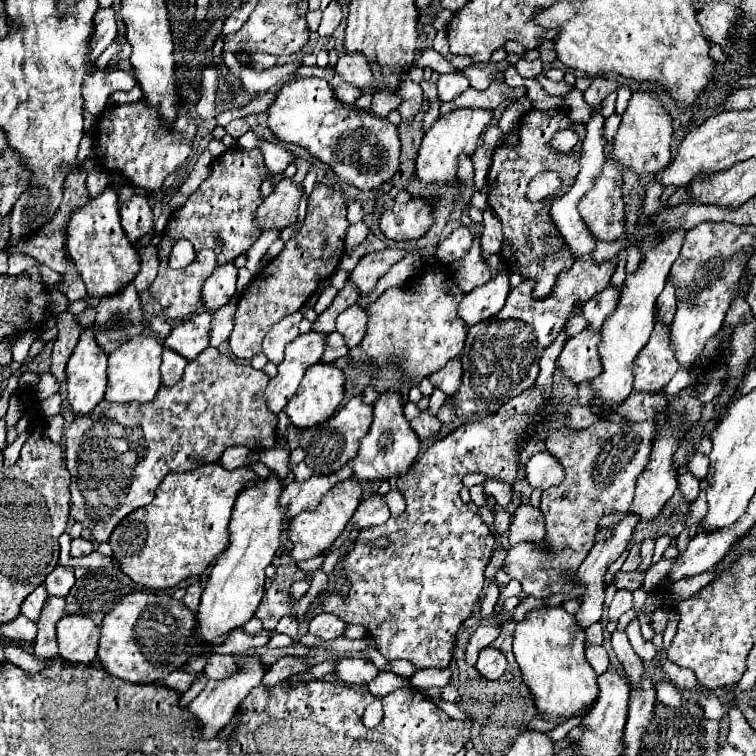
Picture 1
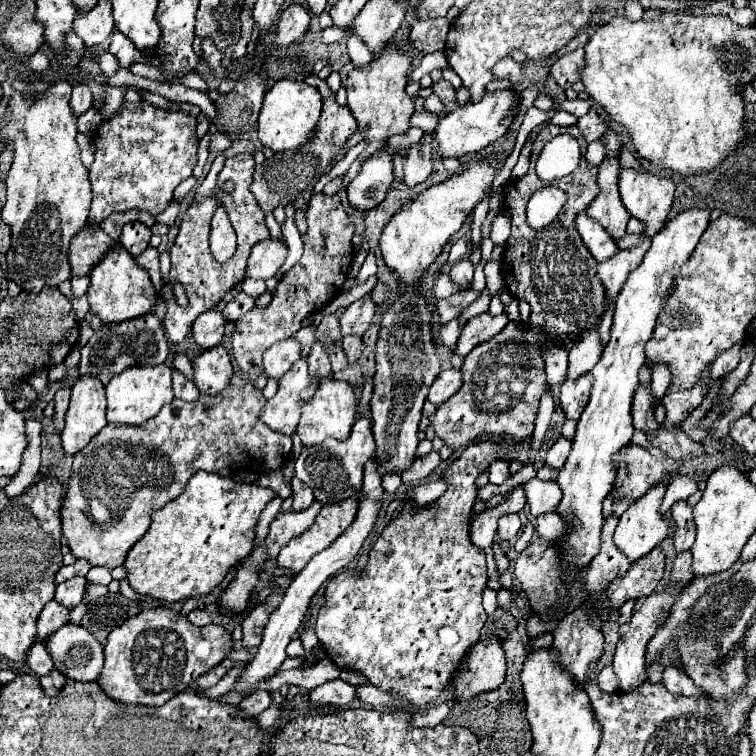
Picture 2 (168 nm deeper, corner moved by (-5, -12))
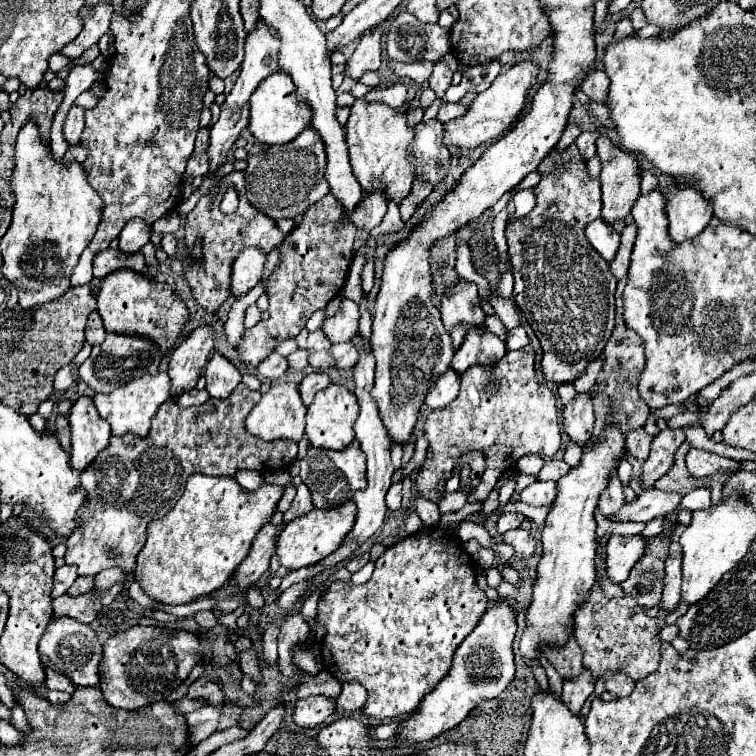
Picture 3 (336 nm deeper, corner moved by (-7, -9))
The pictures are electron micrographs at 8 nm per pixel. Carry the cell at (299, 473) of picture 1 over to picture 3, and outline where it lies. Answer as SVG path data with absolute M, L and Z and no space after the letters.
M301 483L301 485L297 487L297 497L295 497L295 501L291 503L291 507L289 507L289 509L285 511L285 515L283 515L283 521L289 523L289 521L293 521L293 519L297 519L297 517L301 517L301 515L307 515L311 509L313 509L313 503L311 503L309 489L307 489L305 483Z

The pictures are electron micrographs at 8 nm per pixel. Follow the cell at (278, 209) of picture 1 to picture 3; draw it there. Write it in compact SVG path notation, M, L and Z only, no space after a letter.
M245 249L237 255L235 263L233 263L233 271L231 271L231 297L241 297L247 295L257 283L259 277L263 273L263 265L265 265L265 253L261 253L259 249Z

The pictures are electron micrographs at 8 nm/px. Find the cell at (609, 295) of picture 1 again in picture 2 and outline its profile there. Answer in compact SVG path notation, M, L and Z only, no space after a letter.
M597 328L587 330L571 348L569 348L569 372L567 378L575 378L581 376L583 372L589 372L599 356L603 352L603 344L601 344L601 336Z

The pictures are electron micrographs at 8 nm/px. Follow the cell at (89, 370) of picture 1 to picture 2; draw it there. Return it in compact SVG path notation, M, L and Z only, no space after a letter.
M83 374L71 390L69 410L65 414L65 428L61 432L63 448L67 454L75 454L87 446L105 424L105 386L97 376Z

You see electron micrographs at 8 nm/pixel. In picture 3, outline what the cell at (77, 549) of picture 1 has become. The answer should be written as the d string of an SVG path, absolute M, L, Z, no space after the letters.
M63 565L55 571L55 587L53 587L53 593L51 597L59 597L59 595L65 595L69 591L69 587L73 585L73 581L77 579L77 571L69 565Z

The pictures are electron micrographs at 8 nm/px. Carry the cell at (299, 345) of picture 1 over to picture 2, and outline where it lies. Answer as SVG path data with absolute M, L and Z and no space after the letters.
M299 358L279 380L279 390L267 400L261 420L273 430L291 436L299 424L299 402L309 400L315 394L317 384L317 378L309 376L307 358Z

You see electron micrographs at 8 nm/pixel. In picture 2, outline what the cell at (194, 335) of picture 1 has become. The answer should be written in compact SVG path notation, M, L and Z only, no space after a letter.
M219 344L209 350L201 350L191 360L193 382L205 394L217 394L227 386L227 380L233 376L233 366L227 350Z

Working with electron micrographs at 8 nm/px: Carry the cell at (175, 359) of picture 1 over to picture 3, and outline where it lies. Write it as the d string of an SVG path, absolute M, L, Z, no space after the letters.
M191 389L189 393L183 393L179 399L177 399L177 405L179 407L191 407L191 405L203 405L205 401L209 401L209 393L205 389Z

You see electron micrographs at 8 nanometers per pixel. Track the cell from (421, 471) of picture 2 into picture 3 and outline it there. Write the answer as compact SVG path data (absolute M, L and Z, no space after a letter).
M393 483L387 491L387 509L397 511L401 507L401 483Z

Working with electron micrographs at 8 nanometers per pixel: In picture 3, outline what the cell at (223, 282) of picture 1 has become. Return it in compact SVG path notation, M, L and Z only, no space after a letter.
M207 325L195 329L187 339L183 339L169 357L167 375L171 379L169 395L177 399L181 393L193 389L201 377L207 357L213 351L215 331Z

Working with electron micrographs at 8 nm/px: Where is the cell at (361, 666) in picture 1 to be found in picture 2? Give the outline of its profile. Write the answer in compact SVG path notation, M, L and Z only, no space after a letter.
M341 678L329 680L329 682L313 688L309 694L309 700L321 708L329 708L329 706L341 708L355 698L357 698L357 686L353 686Z

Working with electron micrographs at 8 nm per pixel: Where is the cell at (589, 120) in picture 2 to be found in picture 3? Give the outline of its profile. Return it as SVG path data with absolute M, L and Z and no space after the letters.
M589 131L589 133L583 133L577 137L575 145L579 149L579 155L585 157L585 161L589 161L587 157L595 157L595 141L599 137L599 131Z

